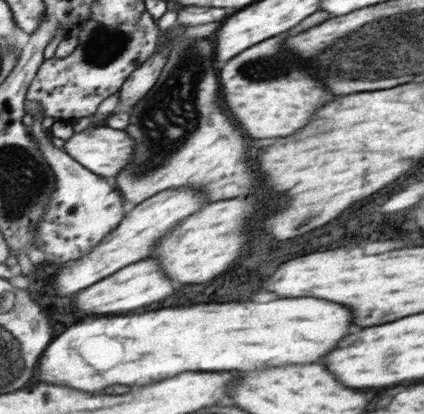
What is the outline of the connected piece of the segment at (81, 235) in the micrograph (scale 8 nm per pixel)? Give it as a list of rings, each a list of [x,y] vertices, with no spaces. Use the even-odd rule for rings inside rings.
[[[38,114],[35,119],[32,135],[57,176],[57,187],[52,196],[52,204],[42,219],[43,223],[39,224],[36,248],[45,253],[46,263],[68,263],[90,255],[90,252],[94,252],[94,248],[102,244],[106,236],[113,235],[114,231],[117,231],[118,226],[127,216],[124,211],[124,199],[110,185],[106,177],[98,177],[98,173],[86,169],[72,155],[68,155],[64,149],[54,145],[48,133],[50,122],[48,117]]]

